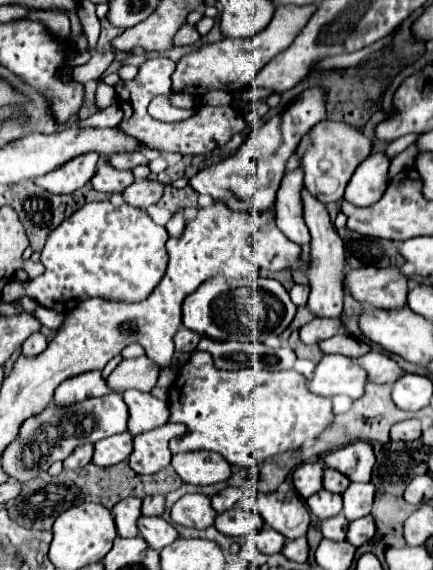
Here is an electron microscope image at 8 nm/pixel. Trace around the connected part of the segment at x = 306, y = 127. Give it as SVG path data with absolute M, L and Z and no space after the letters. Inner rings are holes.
M311 87L303 91L301 97L295 99L281 115L275 115L259 129L253 129L235 155L207 169L201 169L189 181L189 185L201 195L207 193L217 201L227 203L227 207L233 211L249 211L249 213L265 211L275 203L275 193L285 175L285 165L289 157L295 153L299 141L303 139L303 135L311 131L315 123L323 119L325 119L325 89Z

